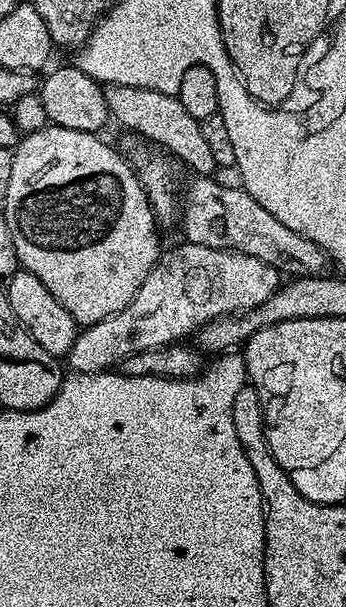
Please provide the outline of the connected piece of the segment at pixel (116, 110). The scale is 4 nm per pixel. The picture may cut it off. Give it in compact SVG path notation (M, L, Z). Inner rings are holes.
M108 84L103 88L103 97L107 115L114 123L116 120L121 127L136 132L139 138L160 149L168 148L181 163L188 164L192 168L195 176L214 177L216 175L215 148L203 133L204 125L197 118L193 118L189 110L185 110L178 95L161 90L145 90L145 86Z

